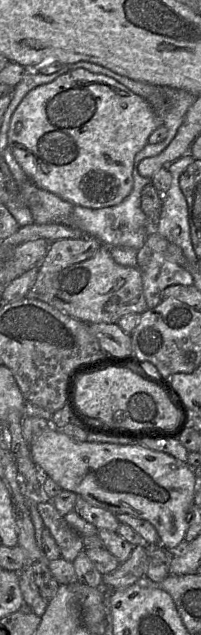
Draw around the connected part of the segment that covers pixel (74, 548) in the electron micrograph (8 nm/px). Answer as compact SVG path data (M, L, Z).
M39 499L37 509L44 526L50 531L60 549L61 558L73 562L85 549L82 538L71 529L49 499Z

